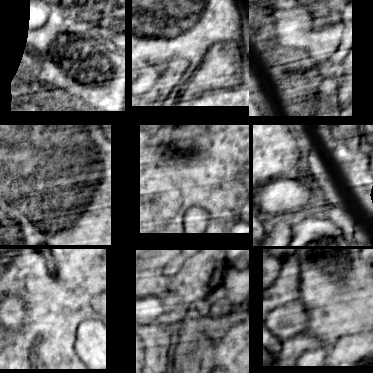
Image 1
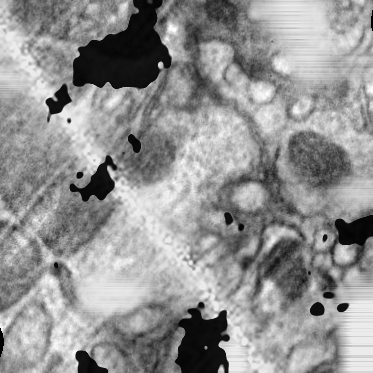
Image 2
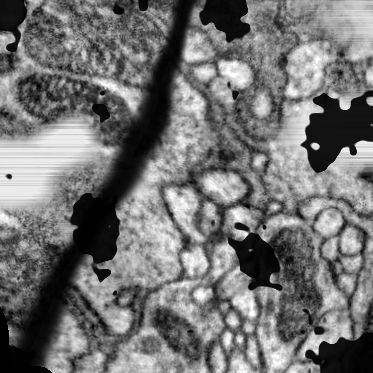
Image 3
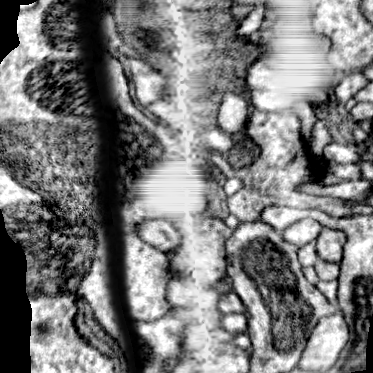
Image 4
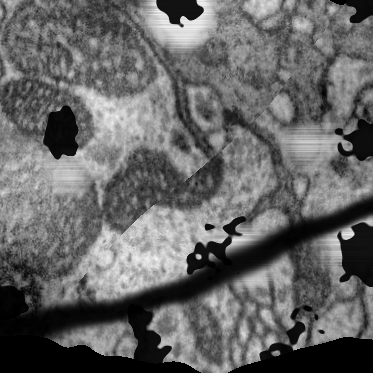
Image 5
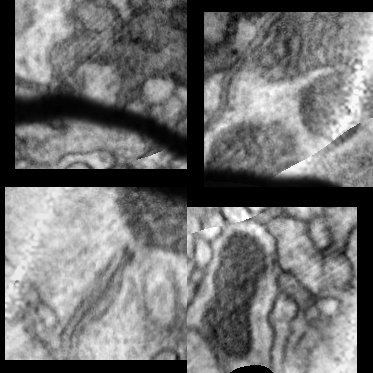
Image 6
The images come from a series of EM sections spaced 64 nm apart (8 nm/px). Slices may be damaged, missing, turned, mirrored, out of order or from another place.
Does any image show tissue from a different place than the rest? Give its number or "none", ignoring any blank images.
none

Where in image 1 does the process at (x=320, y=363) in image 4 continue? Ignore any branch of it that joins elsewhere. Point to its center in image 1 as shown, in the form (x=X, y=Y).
(x=348, y=351)

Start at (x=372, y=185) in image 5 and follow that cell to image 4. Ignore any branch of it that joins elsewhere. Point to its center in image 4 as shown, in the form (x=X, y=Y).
(x=272, y=181)

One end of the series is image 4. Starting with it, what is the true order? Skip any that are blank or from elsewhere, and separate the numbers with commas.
4, 6, 3, 5, 2, 1

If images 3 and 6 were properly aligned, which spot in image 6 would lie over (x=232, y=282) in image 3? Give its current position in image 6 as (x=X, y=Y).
(x=297, y=293)

